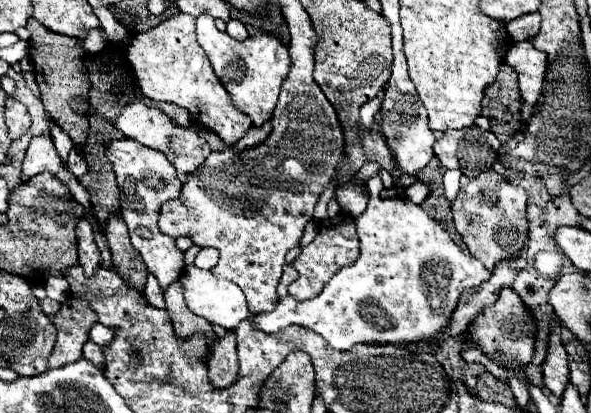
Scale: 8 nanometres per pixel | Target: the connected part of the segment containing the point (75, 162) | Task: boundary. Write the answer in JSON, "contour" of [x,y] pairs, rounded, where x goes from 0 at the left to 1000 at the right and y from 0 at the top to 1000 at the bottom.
{"contour":[[[125,356],[118,366],[118,380],[115,380],[115,404],[122,409],[122,419],[129,419],[129,429],[139,429],[142,419],[149,419],[149,395],[139,375],[139,366],[132,356]]]}

